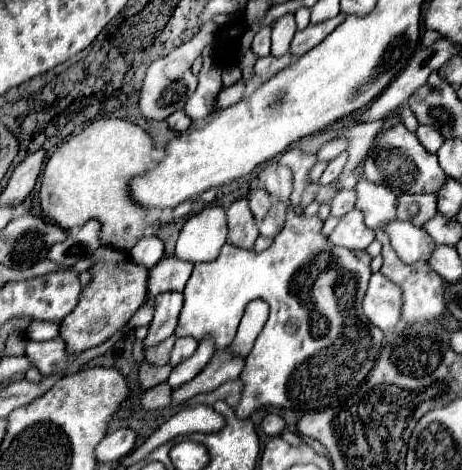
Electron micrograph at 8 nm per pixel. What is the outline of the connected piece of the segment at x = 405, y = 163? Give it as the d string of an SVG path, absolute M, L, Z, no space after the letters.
M394 123L388 129L382 129L374 141L372 151L362 163L362 175L368 181L382 183L390 187L396 195L402 193L436 193L446 179L446 173L440 169L436 155L428 153L402 123Z

